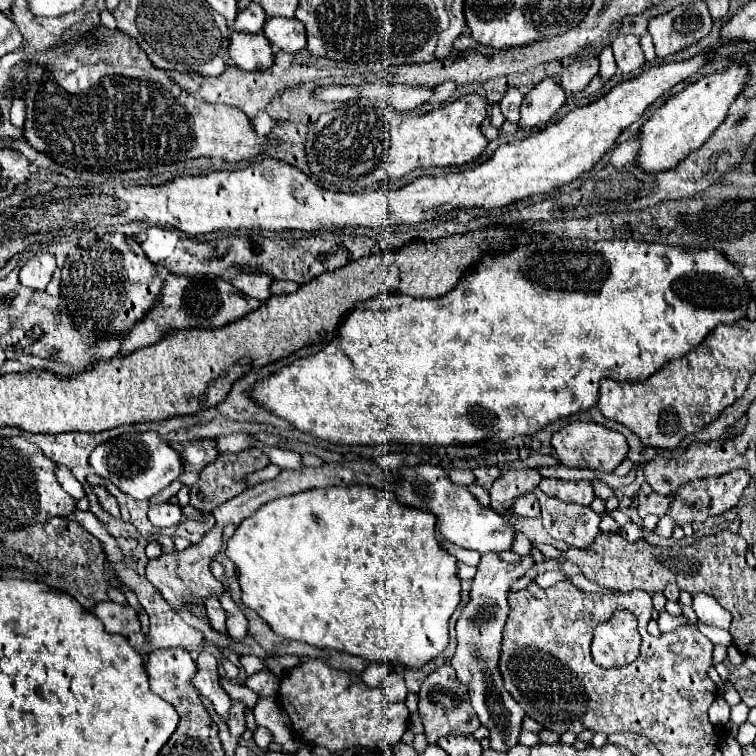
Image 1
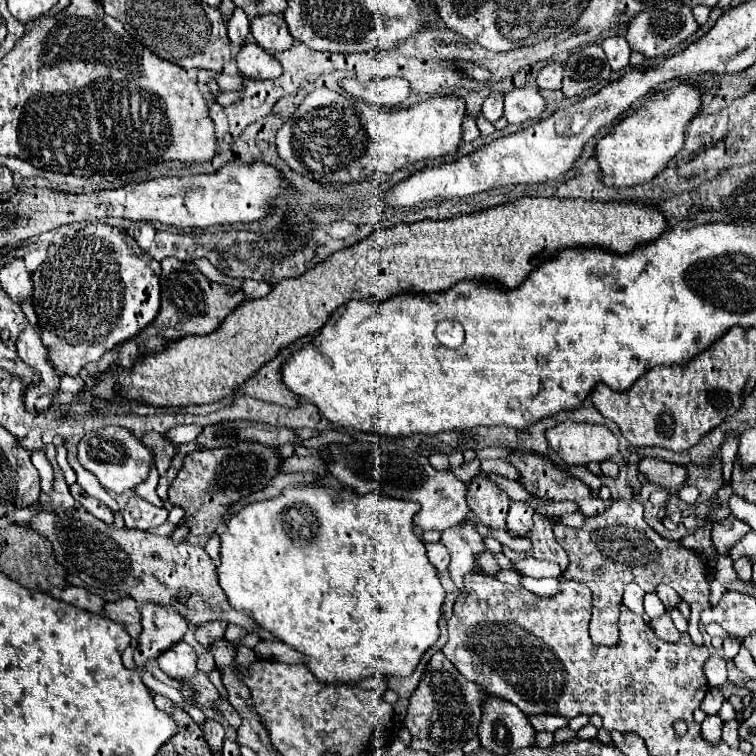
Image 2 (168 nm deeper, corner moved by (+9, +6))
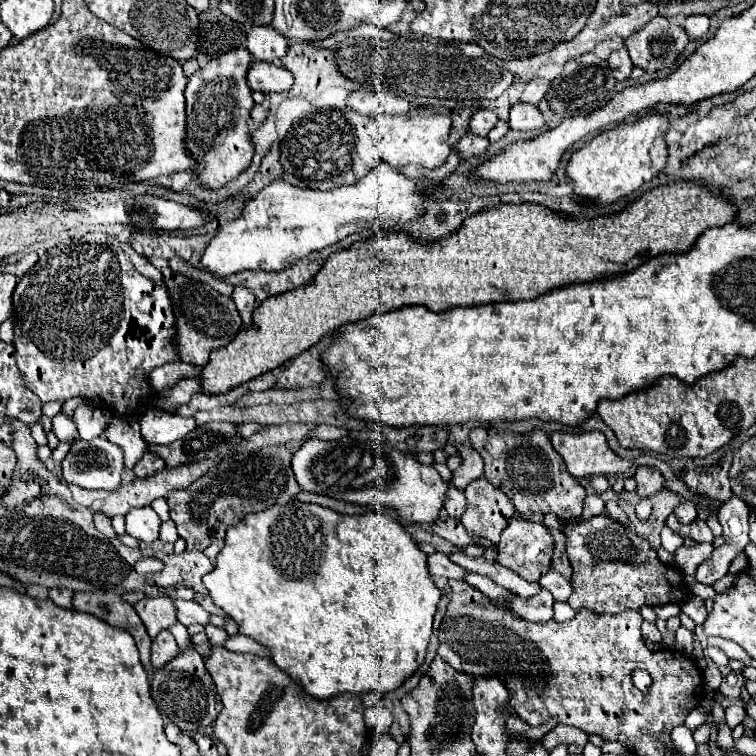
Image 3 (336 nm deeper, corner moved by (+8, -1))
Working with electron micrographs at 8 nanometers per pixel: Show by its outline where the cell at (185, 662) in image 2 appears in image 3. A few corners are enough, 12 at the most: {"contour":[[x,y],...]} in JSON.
{"contour":[[162,630],[152,640],[152,668],[164,666],[178,654],[174,636]]}

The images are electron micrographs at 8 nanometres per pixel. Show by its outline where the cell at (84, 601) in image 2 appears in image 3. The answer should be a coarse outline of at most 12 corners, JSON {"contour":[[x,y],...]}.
{"contour":[[50,588],[48,598],[62,608],[72,608],[72,590]]}

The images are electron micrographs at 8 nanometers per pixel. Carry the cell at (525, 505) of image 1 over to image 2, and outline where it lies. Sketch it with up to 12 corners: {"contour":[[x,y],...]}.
{"contour":[[511,501],[507,529],[527,537],[535,509],[527,501]]}

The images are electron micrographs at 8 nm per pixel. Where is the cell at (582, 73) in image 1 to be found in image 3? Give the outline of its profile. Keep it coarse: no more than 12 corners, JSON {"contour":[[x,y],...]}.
{"contour":[[548,80],[526,84],[520,102],[538,104],[548,90]]}

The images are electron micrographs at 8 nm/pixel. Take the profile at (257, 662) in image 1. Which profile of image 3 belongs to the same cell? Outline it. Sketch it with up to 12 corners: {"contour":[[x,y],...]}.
{"contour":[[180,622],[172,626],[170,632],[174,634],[180,648],[190,644],[190,634],[186,626]]}

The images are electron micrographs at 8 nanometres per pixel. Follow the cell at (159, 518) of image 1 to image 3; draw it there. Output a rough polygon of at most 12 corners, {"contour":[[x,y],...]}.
{"contour":[[150,506],[126,514],[126,532],[146,544],[158,540],[160,522]]}

